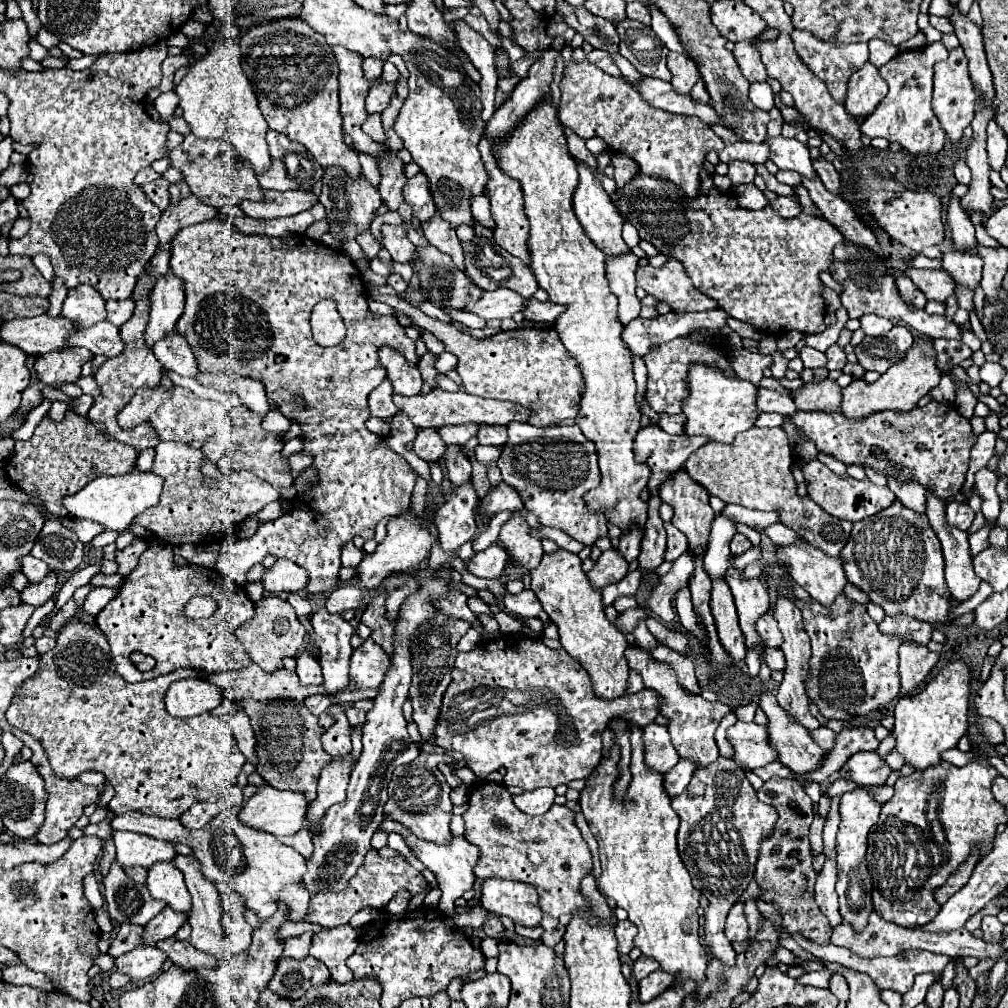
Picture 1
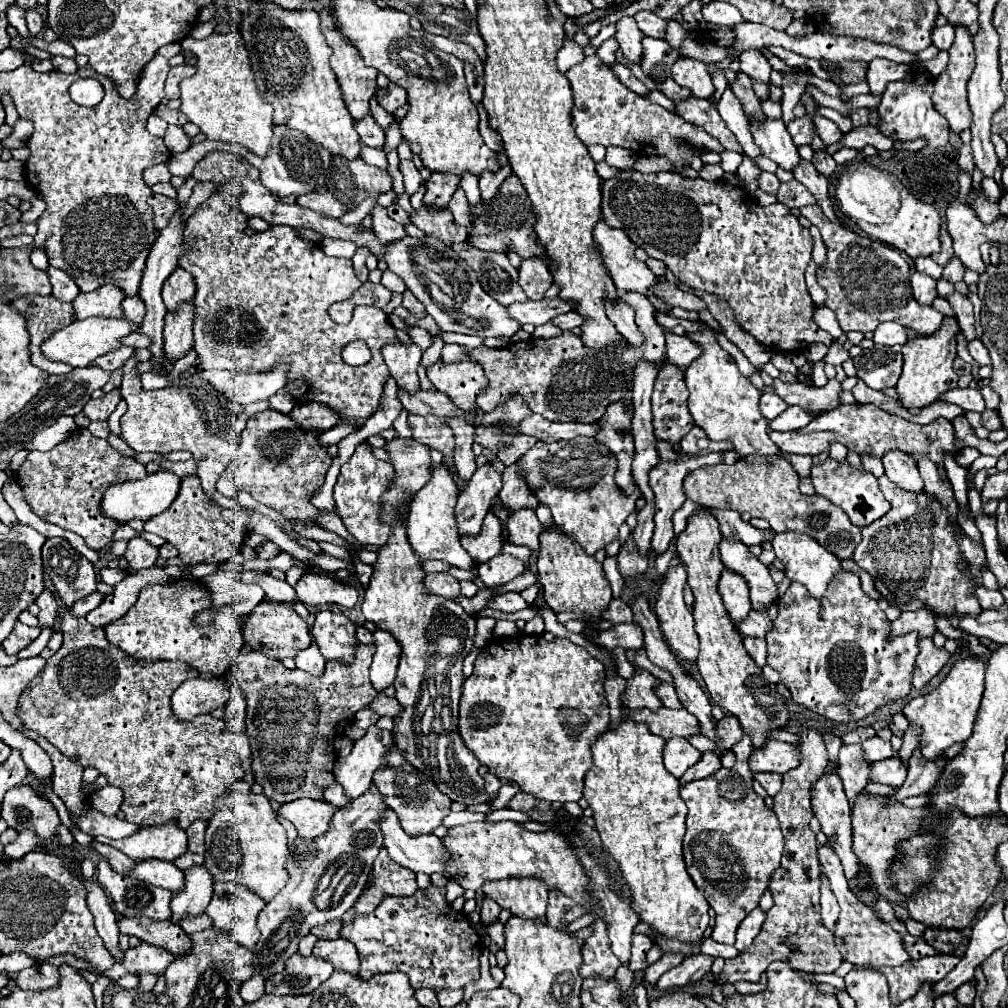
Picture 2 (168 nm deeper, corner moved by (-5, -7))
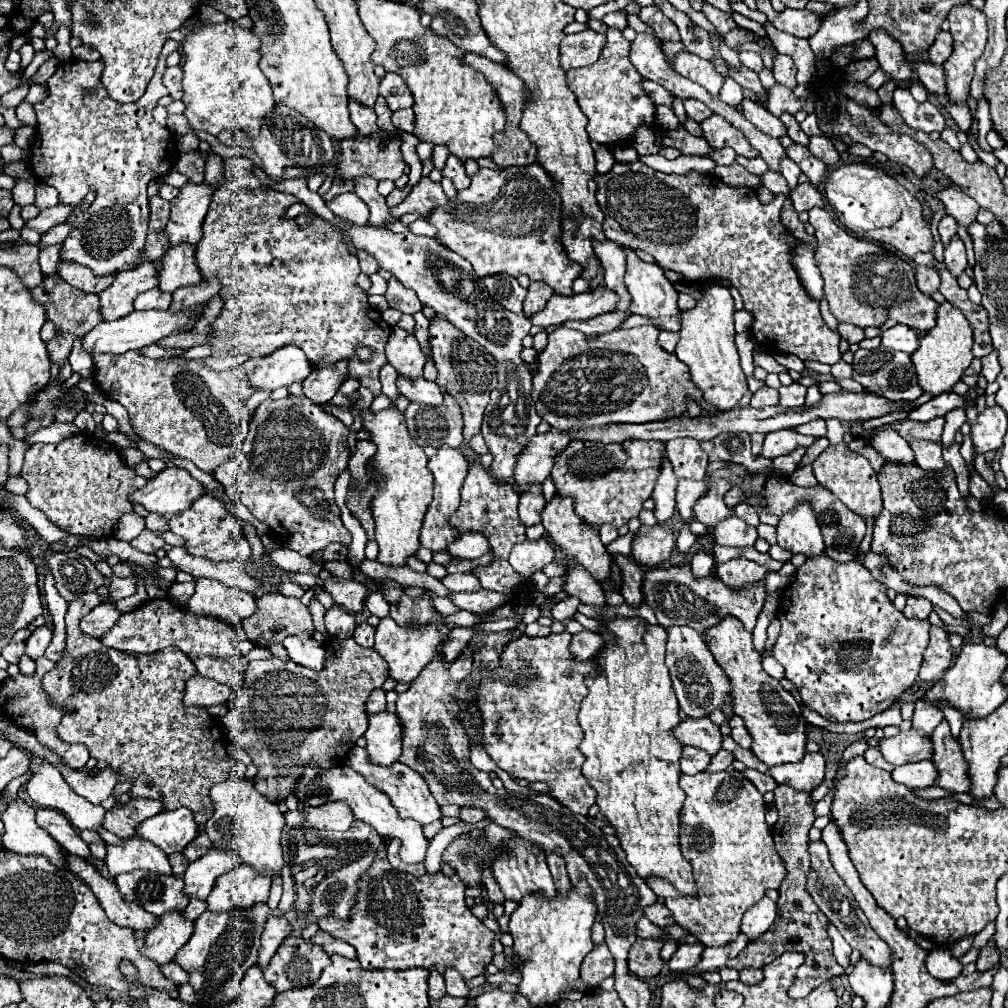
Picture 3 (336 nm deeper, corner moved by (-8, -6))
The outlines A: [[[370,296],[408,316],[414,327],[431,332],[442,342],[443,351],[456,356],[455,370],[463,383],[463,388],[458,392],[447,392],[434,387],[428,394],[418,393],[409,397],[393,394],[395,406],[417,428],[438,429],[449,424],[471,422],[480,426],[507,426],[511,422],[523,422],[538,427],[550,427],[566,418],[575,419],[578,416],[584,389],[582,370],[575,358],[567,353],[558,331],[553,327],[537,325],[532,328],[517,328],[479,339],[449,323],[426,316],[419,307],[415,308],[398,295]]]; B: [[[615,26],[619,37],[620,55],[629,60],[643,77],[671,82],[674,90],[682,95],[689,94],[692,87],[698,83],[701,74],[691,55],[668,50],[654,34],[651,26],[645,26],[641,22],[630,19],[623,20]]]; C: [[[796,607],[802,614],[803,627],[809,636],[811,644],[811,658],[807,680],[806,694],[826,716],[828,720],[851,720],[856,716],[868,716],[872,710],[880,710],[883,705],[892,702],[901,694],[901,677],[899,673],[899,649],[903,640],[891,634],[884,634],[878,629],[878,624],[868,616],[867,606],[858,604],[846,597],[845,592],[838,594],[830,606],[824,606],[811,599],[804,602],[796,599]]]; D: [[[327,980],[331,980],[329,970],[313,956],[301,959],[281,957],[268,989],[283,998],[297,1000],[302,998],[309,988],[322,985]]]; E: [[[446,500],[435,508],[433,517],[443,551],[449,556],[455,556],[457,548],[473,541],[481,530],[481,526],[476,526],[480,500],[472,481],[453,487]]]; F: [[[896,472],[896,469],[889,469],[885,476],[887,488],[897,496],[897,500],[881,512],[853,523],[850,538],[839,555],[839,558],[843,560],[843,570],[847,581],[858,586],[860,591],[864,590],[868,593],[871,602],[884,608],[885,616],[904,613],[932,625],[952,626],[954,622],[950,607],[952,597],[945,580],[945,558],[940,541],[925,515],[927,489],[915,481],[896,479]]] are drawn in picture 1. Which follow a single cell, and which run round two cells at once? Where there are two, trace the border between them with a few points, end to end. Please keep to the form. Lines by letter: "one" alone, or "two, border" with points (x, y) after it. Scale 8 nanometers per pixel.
A: two, border (462, 389), (473, 395), (513, 401), (523, 405), (531, 411), (528, 419), (529, 422)
B: two, border (670, 50), (666, 56), (666, 66), (670, 72), (671, 81)
C: one
D: one
E: one
F: two, border (897, 500), (909, 509), (924, 514)

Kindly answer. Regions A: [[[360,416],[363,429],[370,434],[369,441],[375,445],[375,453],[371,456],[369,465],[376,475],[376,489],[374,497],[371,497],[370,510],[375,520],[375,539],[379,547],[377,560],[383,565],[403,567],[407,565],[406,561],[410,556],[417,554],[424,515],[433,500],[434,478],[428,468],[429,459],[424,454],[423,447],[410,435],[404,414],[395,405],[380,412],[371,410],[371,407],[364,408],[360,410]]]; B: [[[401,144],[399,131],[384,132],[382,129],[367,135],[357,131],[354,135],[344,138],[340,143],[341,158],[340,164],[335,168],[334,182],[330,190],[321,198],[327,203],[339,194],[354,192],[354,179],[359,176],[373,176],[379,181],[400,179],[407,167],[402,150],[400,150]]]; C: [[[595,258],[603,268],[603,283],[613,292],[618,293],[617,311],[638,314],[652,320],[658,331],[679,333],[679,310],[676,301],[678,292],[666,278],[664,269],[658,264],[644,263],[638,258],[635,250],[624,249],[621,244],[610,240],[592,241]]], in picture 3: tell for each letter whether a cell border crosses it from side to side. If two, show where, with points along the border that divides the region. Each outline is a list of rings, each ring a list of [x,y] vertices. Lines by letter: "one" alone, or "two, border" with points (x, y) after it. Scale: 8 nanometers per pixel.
A: one
B: one
C: two, border (625, 249), (626, 262), (623, 283), (630, 298), (629, 312)

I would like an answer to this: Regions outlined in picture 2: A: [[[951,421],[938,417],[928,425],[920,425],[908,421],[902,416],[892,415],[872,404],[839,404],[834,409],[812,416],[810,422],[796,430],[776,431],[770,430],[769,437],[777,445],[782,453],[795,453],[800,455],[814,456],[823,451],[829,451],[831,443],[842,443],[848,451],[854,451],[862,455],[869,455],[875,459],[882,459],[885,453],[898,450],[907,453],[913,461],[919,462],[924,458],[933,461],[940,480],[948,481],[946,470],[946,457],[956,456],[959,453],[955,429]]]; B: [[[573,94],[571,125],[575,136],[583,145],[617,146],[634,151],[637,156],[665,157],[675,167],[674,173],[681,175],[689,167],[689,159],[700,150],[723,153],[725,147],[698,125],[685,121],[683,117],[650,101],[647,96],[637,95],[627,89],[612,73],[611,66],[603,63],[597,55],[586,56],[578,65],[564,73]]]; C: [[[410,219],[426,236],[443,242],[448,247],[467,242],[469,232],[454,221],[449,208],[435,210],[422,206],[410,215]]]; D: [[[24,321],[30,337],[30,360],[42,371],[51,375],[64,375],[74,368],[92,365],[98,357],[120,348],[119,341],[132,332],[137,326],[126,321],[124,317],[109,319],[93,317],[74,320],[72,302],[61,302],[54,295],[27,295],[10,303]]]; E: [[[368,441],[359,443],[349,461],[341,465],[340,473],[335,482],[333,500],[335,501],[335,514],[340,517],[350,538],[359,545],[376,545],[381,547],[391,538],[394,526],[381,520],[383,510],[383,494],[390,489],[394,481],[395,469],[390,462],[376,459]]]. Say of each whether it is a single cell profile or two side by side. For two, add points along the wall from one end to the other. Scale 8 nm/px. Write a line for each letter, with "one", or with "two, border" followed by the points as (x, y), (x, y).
A: one
B: one
C: one
D: two, border (74, 320), (56, 329), (38, 346), (39, 351), (49, 360), (62, 361), (73, 368)
E: one

